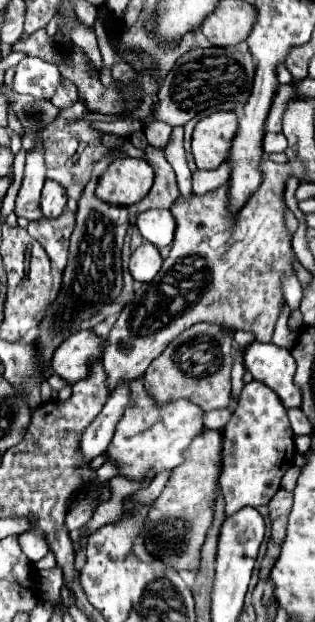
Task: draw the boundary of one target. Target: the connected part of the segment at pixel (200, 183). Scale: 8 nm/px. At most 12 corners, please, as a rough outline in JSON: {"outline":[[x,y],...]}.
{"outline":[[228,166],[212,172],[196,170],[192,190],[202,196],[220,188],[228,178]]}

